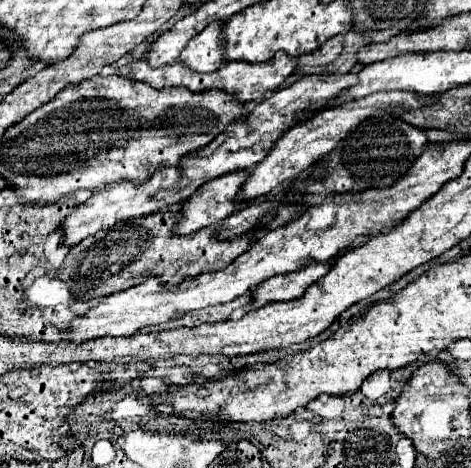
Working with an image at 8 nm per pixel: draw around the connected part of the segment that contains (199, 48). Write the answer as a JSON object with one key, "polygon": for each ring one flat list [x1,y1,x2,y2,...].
{"polygon":[[222,22,210,24,204,32,200,32,196,38,192,38,186,44,178,62,186,64,190,70,196,72,218,70,224,64,220,50,220,30,222,30]]}

